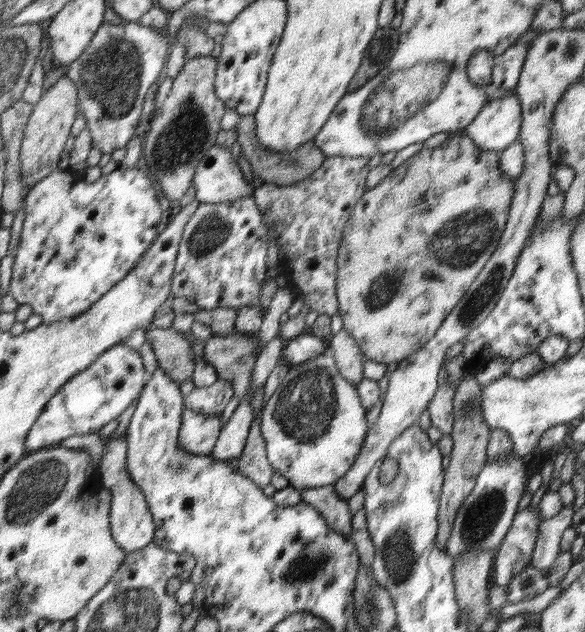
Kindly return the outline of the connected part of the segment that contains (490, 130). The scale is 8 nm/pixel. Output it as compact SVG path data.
M514 91L514 94L489 101L483 108L479 116L472 121L471 125L465 127L466 136L470 136L474 143L484 150L500 152L506 150L511 143L517 140L522 129L523 111L519 97Z

